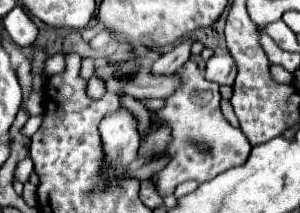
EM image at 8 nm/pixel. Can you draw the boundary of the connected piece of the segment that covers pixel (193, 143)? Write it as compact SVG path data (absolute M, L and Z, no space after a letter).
M191 60L177 74L183 78L183 84L175 90L173 96L167 98L167 104L157 112L173 128L173 144L167 150L173 158L161 172L153 176L157 180L161 196L173 194L175 186L185 180L207 182L233 166L241 166L243 162L247 162L251 152L251 144L241 128L231 126L219 110L219 86L205 80Z

